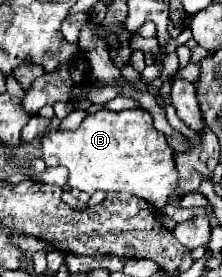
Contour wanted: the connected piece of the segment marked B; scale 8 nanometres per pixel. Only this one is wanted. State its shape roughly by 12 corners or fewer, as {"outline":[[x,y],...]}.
{"outline":[[144,109],[98,111],[40,139],[68,187],[162,209],[174,149]]}

